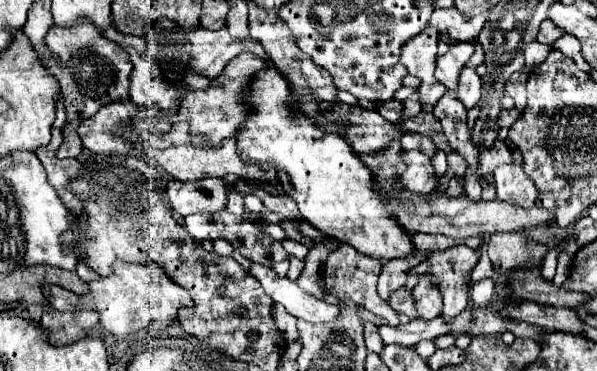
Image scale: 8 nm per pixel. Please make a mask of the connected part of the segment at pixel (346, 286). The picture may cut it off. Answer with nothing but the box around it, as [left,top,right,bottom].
[323,246,399,326]

